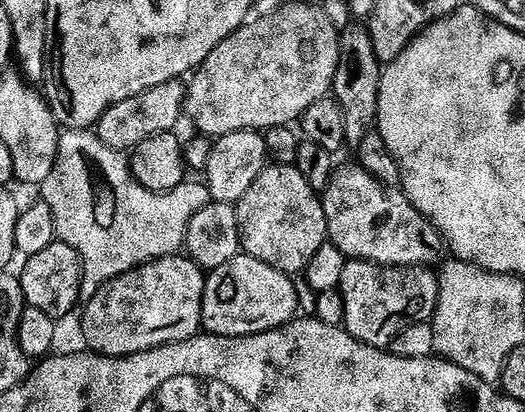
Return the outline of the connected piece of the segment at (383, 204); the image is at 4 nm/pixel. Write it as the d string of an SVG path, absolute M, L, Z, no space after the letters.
M361 165L353 166L339 166L334 172L333 179L324 188L322 204L330 230L329 242L340 248L351 260L376 263L383 267L425 267L430 269L435 266L433 263L441 264L443 262L442 247L444 251L442 235L410 204L410 198L406 196L405 190L380 182Z

